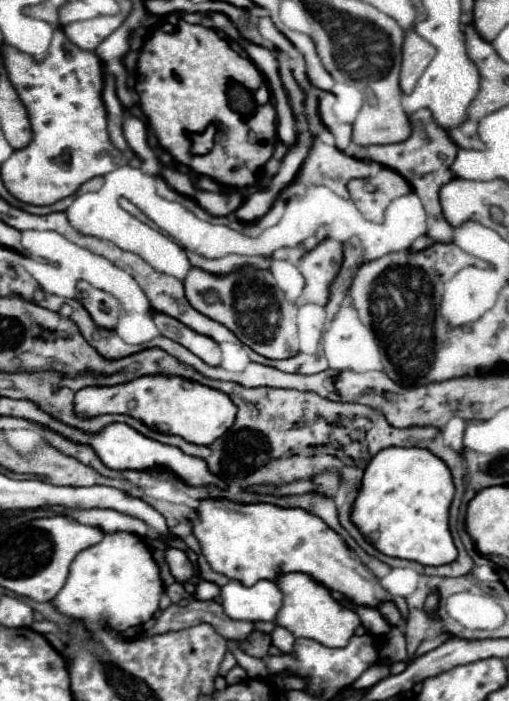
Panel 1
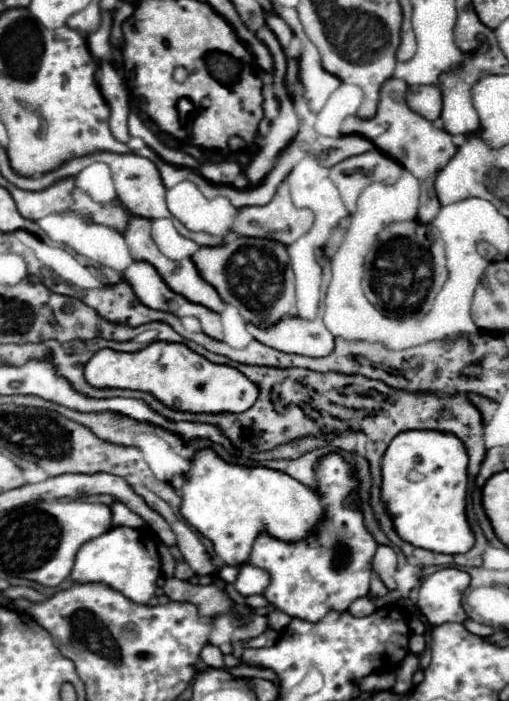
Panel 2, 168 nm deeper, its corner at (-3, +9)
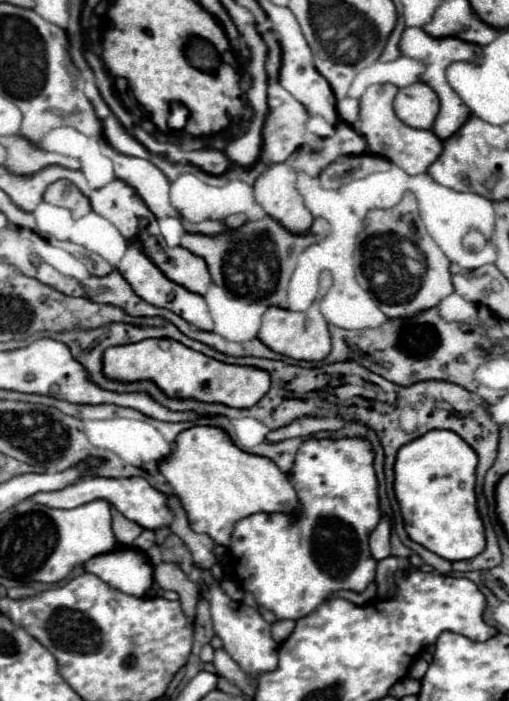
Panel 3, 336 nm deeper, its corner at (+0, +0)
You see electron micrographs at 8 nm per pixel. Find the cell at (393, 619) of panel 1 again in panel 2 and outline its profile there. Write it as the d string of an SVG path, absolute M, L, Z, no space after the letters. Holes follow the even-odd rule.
M378 546L374 560L372 560L374 574L384 582L388 590L396 590L394 572L396 572L396 552L388 546Z

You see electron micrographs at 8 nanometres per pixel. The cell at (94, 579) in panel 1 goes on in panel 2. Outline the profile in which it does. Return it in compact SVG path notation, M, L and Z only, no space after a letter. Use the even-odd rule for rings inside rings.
M114 526L104 534L88 540L78 550L70 574L70 580L74 584L92 584L104 580L106 586L122 592L136 604L148 604L152 600L152 592L156 592L158 578L160 578L160 556L156 550L156 542L148 534L126 526Z

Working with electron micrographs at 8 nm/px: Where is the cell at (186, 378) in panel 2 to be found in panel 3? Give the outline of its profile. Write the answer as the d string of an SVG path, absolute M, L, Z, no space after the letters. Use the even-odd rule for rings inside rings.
M143 339L137 343L115 345L105 351L103 369L115 381L141 381L151 379L169 397L197 399L205 403L223 403L229 407L255 405L269 391L269 373L247 365L229 365L211 359L199 351L185 347L175 339Z

